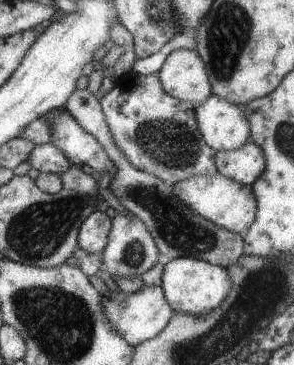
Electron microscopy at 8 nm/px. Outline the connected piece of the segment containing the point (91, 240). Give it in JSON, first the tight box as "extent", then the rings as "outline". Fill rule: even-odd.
{"extent":[77,208,112,253],"outline":[[[104,208],[93,210],[81,224],[77,245],[87,253],[101,253],[108,242],[108,235],[112,228],[112,219]]]}

